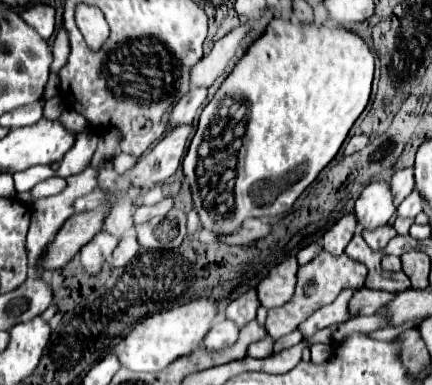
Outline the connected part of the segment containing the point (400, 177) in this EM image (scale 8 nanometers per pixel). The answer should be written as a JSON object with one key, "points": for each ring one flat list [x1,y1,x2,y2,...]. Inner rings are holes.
{"points":[[402,169,398,171,392,181,390,181,390,191,394,197,394,205,398,207,414,189,414,171,412,169]]}

